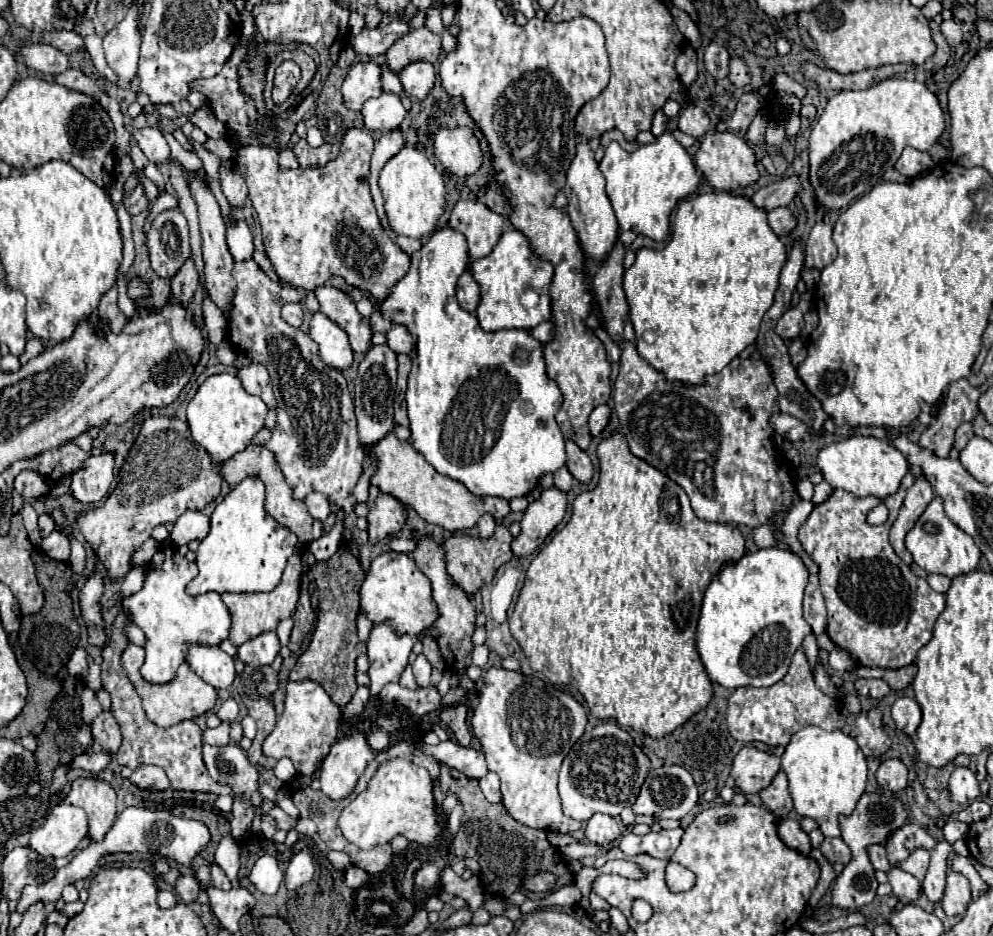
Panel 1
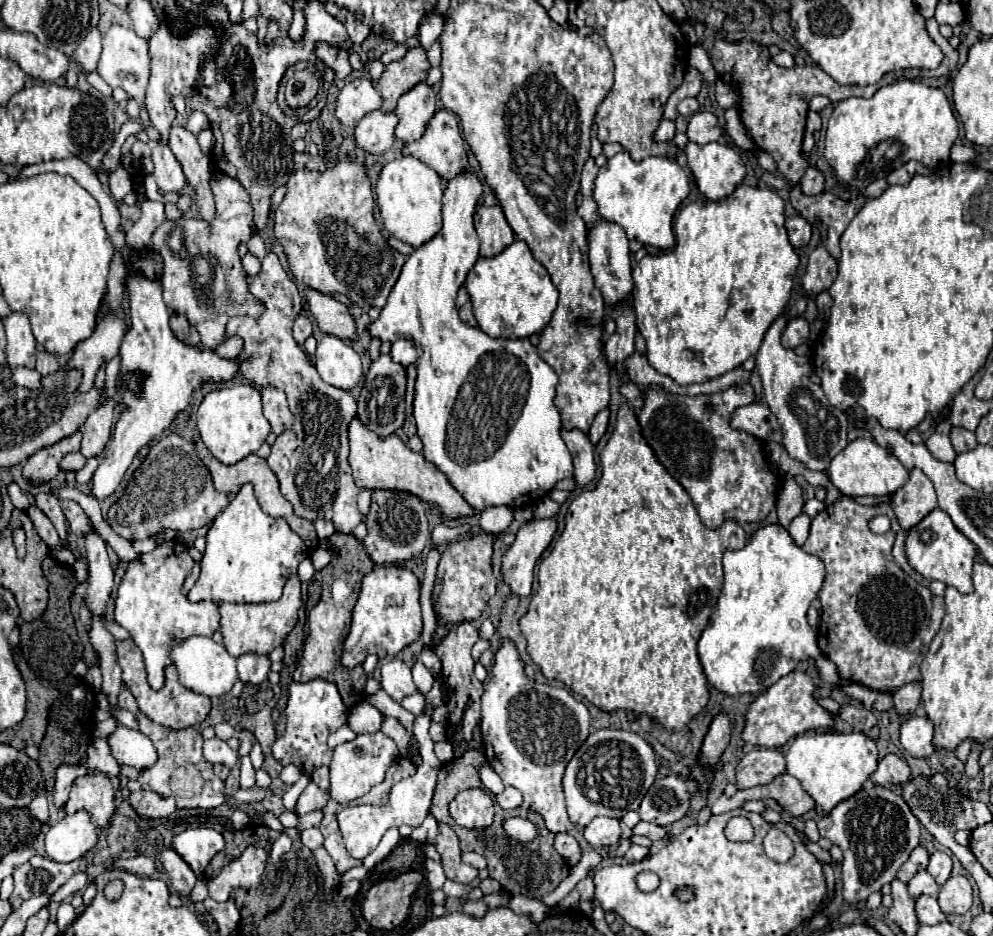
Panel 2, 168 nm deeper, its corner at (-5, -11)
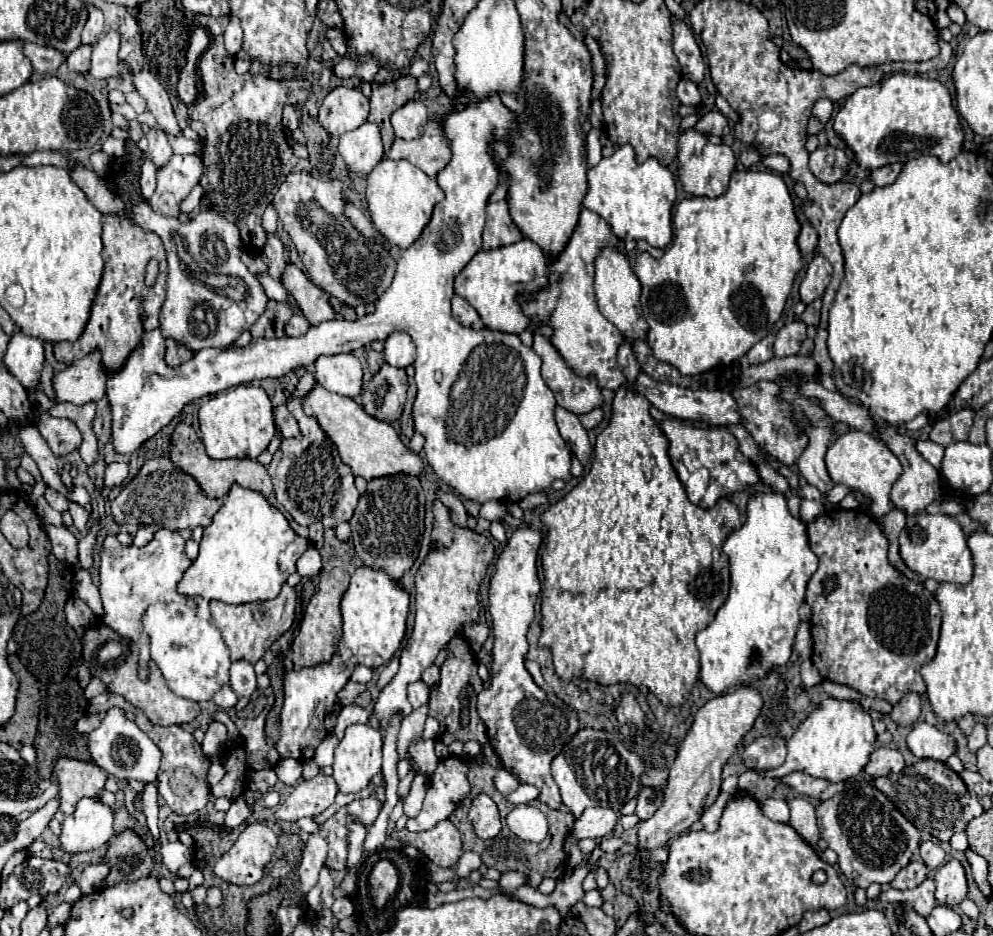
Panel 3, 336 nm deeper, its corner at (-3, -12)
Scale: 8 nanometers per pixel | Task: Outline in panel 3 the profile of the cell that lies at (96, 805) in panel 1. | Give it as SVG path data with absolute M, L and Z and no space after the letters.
M60 759L54 765L54 773L60 781L60 811L66 815L74 813L78 799L100 799L100 793L104 791L106 773L94 763Z

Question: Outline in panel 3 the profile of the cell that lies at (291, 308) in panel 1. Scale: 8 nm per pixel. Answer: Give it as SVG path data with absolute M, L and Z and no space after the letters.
M294 313L292 319L286 323L286 335L288 335L288 337L300 337L300 335L304 335L308 329L310 329L310 323L308 323L306 317L300 315L300 313Z

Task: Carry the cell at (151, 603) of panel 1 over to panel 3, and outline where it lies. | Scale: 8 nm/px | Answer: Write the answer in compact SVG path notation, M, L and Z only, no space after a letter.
M158 529L154 539L140 549L122 547L116 537L104 539L102 563L100 563L100 595L104 603L104 623L118 631L122 637L130 637L140 649L140 679L148 679L150 663L150 639L142 627L142 611L158 601L170 601L170 587L182 579L182 573L190 567L190 559L184 553L186 541L180 533L170 529Z

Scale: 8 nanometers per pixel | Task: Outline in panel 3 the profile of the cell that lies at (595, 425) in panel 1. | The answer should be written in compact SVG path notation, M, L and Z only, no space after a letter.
M594 409L594 411L590 411L590 413L584 413L584 415L580 415L580 423L584 425L584 429L586 431L592 431L600 421L602 421L602 409Z

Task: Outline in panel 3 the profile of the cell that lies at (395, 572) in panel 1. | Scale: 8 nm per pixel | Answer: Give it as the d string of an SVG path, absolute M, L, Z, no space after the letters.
M360 567L352 575L350 587L342 599L344 633L334 657L330 659L330 663L308 667L302 671L288 671L284 677L280 741L276 743L276 751L282 759L296 759L300 763L306 763L316 755L322 739L334 731L334 723L340 711L336 693L344 689L356 665L374 669L390 661L406 635L408 613L410 593L398 581L390 579L386 571Z

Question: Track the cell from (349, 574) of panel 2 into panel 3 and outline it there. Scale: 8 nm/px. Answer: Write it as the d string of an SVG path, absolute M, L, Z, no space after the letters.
M334 529L324 531L324 539L316 545L316 549L322 555L322 571L312 577L312 583L316 585L316 593L310 599L304 619L300 623L298 635L292 641L290 651L284 655L284 667L288 671L300 671L304 667L316 667L322 663L328 663L340 643L342 637L342 611L340 601L346 593L346 587L350 585L352 573L362 565L360 557L354 551L354 545L350 541L340 541L334 533Z

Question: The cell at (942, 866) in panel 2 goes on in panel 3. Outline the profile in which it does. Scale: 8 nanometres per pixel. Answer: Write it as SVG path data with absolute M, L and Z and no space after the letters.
M922 841L920 843L920 855L922 855L922 861L926 863L926 867L932 869L932 871L942 867L944 857L946 857L946 853L932 841Z

